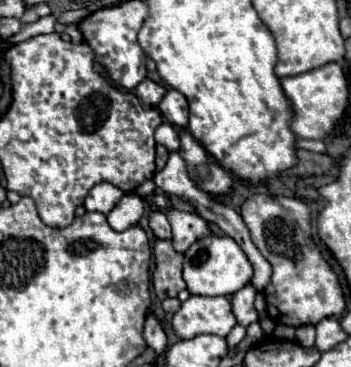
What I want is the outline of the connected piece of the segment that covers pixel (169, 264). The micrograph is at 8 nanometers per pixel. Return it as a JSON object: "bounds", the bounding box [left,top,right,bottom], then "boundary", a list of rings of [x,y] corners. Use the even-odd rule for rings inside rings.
{"bounds":[153,239,185,301],"boundary":[[[157,239],[153,253],[155,253],[153,287],[157,297],[161,301],[167,297],[177,297],[177,293],[185,289],[185,281],[181,277],[183,255],[177,255],[173,251],[171,241],[161,241],[161,239]]]}

